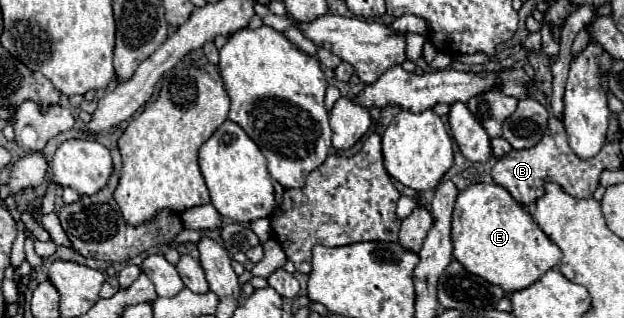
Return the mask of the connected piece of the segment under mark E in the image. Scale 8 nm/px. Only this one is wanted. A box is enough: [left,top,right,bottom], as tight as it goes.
[451,183,563,293]

